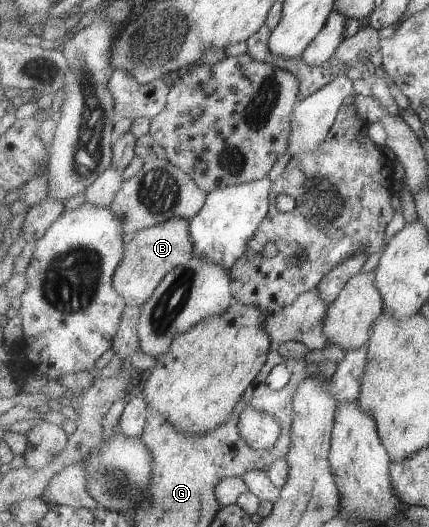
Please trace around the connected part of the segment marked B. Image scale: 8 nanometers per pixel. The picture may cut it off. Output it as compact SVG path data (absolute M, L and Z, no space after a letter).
M172 218L126 237L123 261L113 276L114 288L126 299L127 306L141 308L152 298L158 285L172 270L194 258L195 246L190 234L191 222Z

